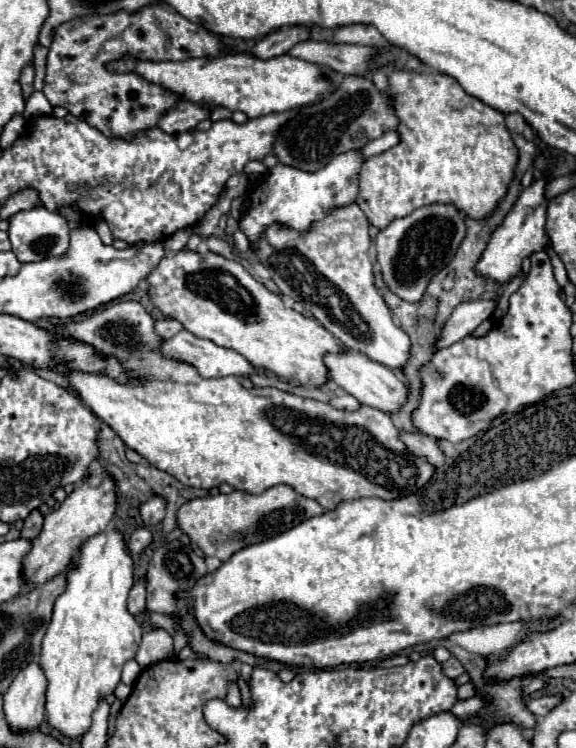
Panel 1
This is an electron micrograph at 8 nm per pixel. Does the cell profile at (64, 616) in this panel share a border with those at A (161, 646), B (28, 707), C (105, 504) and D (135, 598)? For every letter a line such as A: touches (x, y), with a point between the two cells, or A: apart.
A: touches (139, 644)
B: touches (46, 686)
C: touches (82, 543)
D: touches (126, 603)

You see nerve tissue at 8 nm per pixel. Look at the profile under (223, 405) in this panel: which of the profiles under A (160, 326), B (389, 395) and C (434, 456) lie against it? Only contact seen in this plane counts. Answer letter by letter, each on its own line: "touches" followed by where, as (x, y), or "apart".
A: touches (154, 329)
B: touches (376, 409)
C: touches (412, 453)

